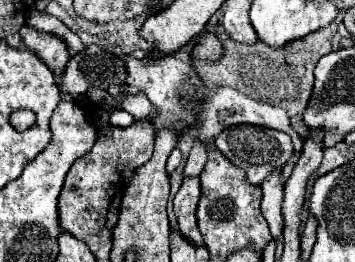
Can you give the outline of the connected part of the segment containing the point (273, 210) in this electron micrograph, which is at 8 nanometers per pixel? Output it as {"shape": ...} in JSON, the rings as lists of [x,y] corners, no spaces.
{"shape":[[[280,170],[272,172],[266,182],[262,182],[262,214],[266,218],[266,222],[270,224],[270,232],[274,238],[282,236],[282,228],[284,228],[284,220],[282,220],[282,212],[280,212],[280,204],[282,204],[282,188],[284,182],[280,178]]]}

